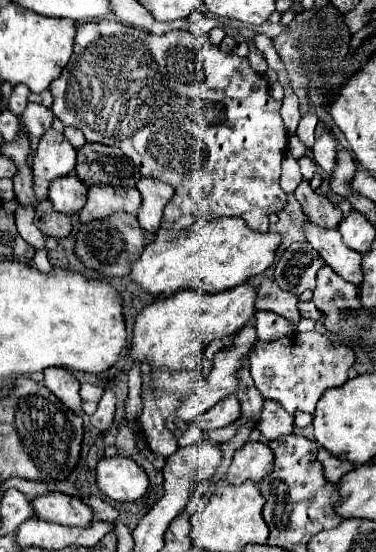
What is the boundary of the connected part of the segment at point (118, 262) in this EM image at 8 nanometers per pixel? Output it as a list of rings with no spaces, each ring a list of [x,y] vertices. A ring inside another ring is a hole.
[[[114,213],[112,217],[104,217],[104,219],[96,219],[96,221],[80,225],[80,231],[76,235],[76,255],[80,261],[84,261],[84,265],[88,269],[100,271],[108,277],[116,277],[116,275],[124,277],[124,275],[128,275],[132,261],[138,261],[144,247],[152,239],[154,239],[154,235],[140,229],[138,219],[134,215]]]

